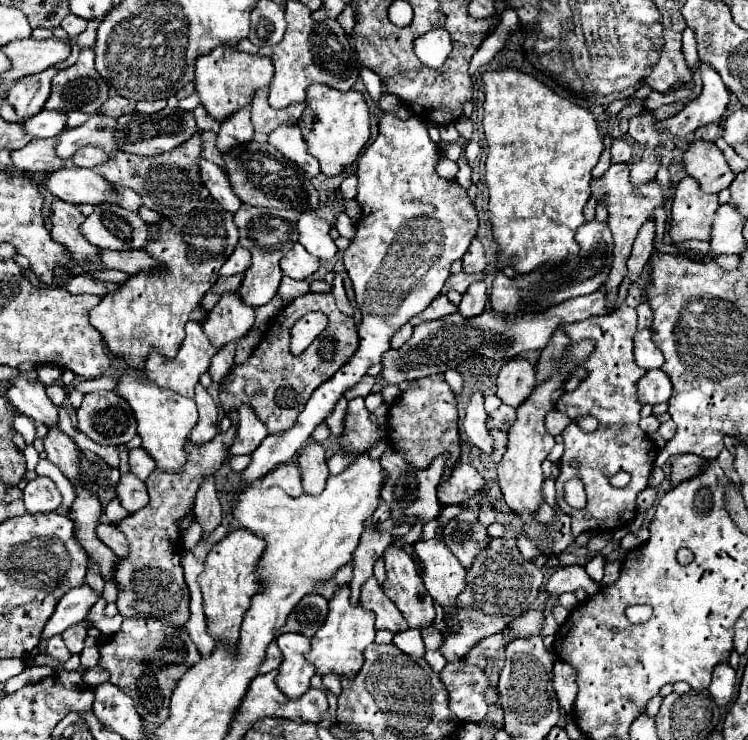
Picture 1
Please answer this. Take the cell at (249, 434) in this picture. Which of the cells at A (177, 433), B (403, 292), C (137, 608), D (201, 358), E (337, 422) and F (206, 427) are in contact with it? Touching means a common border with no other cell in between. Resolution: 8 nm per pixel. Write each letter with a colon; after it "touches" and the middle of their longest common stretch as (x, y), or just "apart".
A: apart
B: touches (259, 444)
C: touches (233, 440)
D: apart
E: apart
F: apart

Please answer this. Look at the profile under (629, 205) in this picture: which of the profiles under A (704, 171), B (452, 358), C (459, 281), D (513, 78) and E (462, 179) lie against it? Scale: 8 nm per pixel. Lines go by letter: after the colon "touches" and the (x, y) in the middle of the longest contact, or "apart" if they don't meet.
A: apart
B: touches (605, 295)
C: apart
D: touches (590, 186)
E: apart

